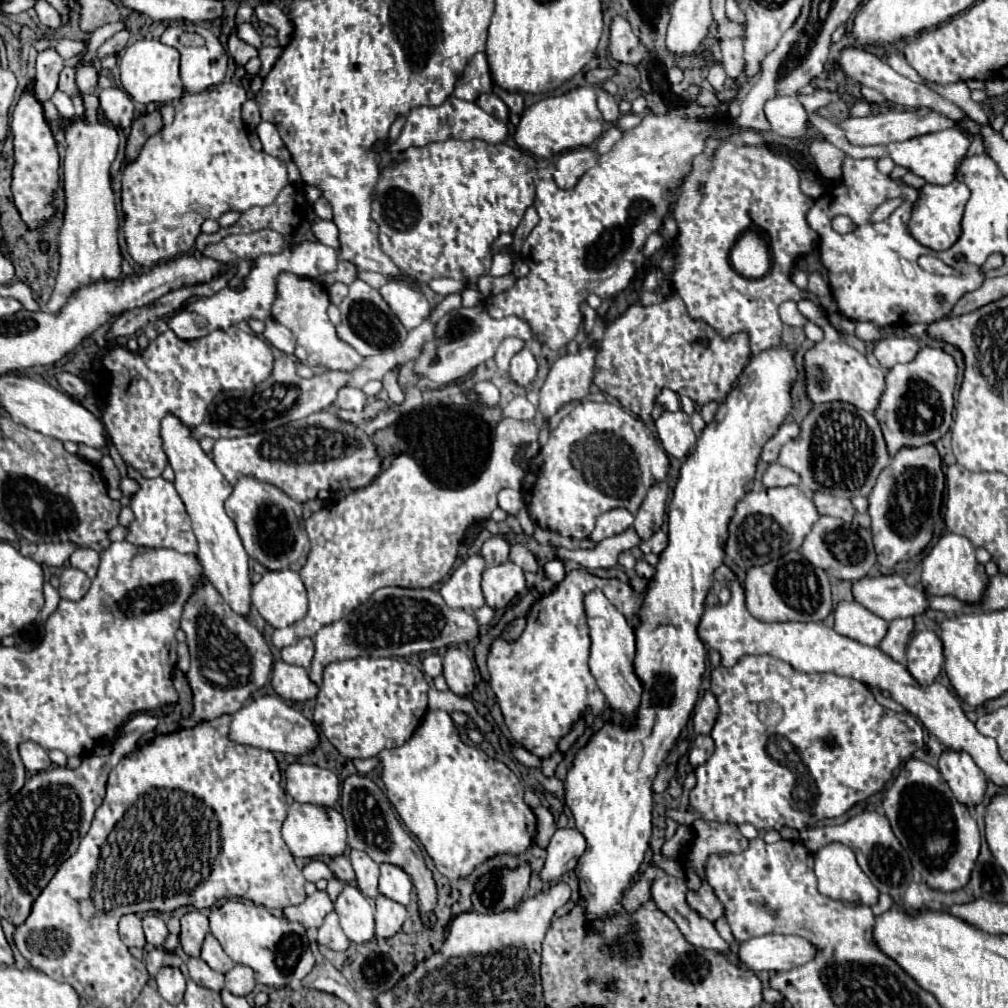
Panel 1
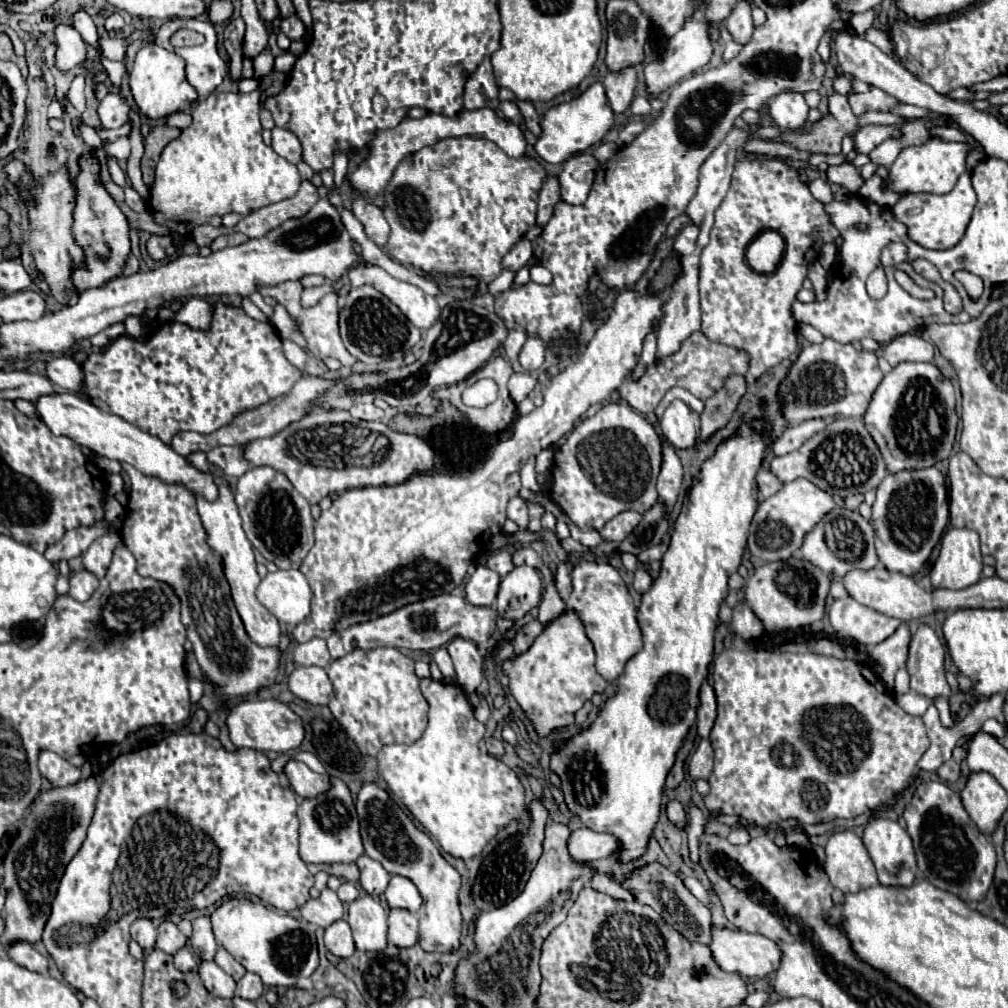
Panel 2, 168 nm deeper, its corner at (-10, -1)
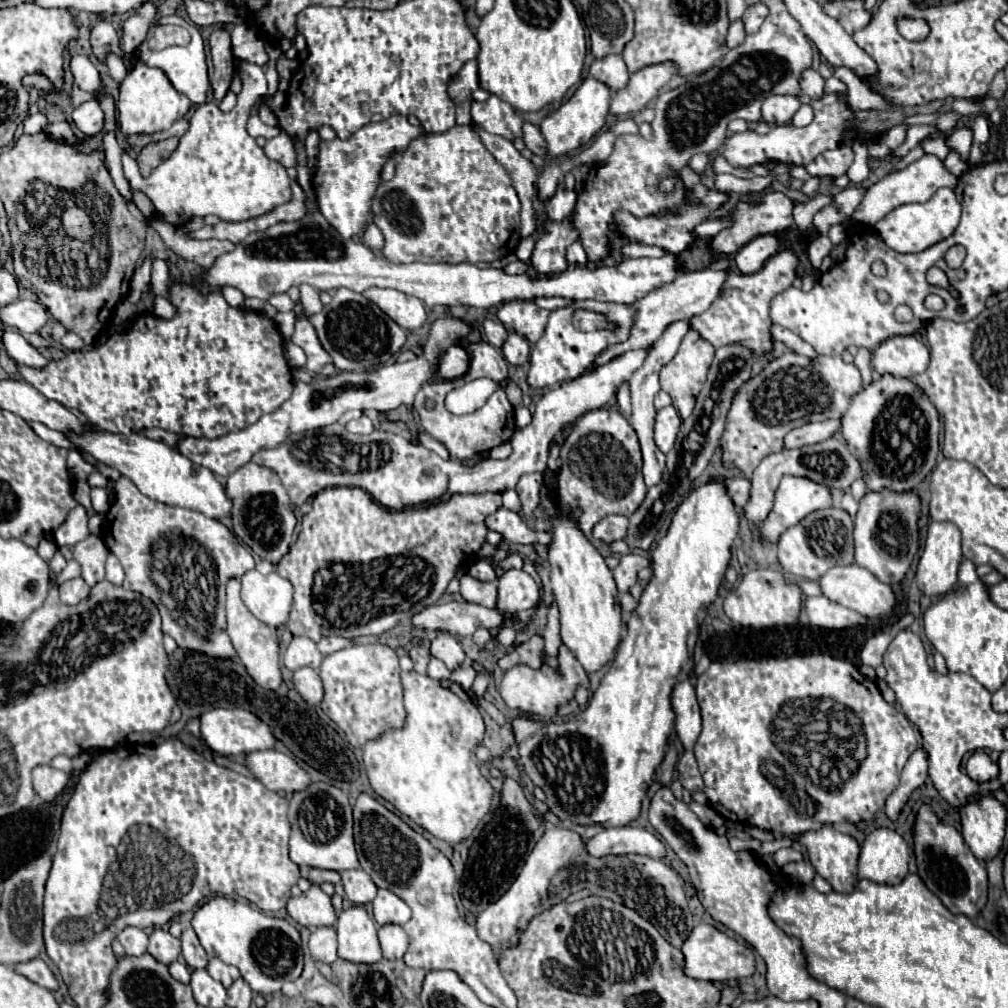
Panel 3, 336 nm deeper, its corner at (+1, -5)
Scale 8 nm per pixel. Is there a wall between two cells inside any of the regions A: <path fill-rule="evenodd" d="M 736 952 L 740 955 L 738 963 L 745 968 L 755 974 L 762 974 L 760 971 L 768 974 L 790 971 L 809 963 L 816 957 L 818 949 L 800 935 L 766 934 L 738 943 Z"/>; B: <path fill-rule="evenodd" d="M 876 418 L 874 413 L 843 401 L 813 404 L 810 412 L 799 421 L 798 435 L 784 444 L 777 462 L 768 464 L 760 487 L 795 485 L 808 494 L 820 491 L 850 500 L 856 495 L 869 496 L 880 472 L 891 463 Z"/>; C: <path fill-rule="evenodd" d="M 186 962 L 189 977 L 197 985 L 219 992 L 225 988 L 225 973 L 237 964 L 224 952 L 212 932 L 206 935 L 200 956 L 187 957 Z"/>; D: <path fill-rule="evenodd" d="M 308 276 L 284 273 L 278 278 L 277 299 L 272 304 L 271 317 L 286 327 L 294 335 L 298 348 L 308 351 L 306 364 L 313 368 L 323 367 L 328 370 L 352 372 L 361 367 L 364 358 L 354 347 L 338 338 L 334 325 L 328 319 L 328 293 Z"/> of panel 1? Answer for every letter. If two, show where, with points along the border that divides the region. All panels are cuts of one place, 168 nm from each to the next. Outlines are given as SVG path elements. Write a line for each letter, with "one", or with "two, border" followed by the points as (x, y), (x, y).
A: one
B: two, border (776, 462), (780, 462), (793, 470), (801, 479), (801, 485)
C: two, border (199, 957), (211, 967), (224, 974)
D: one

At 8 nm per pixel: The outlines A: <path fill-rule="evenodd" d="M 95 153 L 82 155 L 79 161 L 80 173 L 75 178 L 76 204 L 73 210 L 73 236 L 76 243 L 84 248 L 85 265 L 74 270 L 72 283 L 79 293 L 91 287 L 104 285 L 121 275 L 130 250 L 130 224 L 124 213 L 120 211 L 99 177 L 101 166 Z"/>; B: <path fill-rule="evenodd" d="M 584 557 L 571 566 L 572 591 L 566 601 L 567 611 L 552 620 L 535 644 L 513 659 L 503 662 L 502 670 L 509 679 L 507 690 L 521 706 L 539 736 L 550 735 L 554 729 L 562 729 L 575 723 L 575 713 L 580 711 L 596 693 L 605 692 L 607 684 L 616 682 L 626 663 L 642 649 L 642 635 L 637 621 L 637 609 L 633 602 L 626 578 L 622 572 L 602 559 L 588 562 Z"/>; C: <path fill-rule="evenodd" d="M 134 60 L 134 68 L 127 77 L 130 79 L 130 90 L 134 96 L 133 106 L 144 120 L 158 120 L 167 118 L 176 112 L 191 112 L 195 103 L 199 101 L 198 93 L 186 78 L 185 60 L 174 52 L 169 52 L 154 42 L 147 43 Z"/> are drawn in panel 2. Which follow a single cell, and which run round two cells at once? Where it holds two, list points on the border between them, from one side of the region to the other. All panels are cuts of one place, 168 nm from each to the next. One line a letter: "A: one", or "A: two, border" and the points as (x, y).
A: one
B: two, border (567, 611), (571, 610), (579, 617), (584, 634), (593, 647), (595, 669), (607, 683)
C: one

